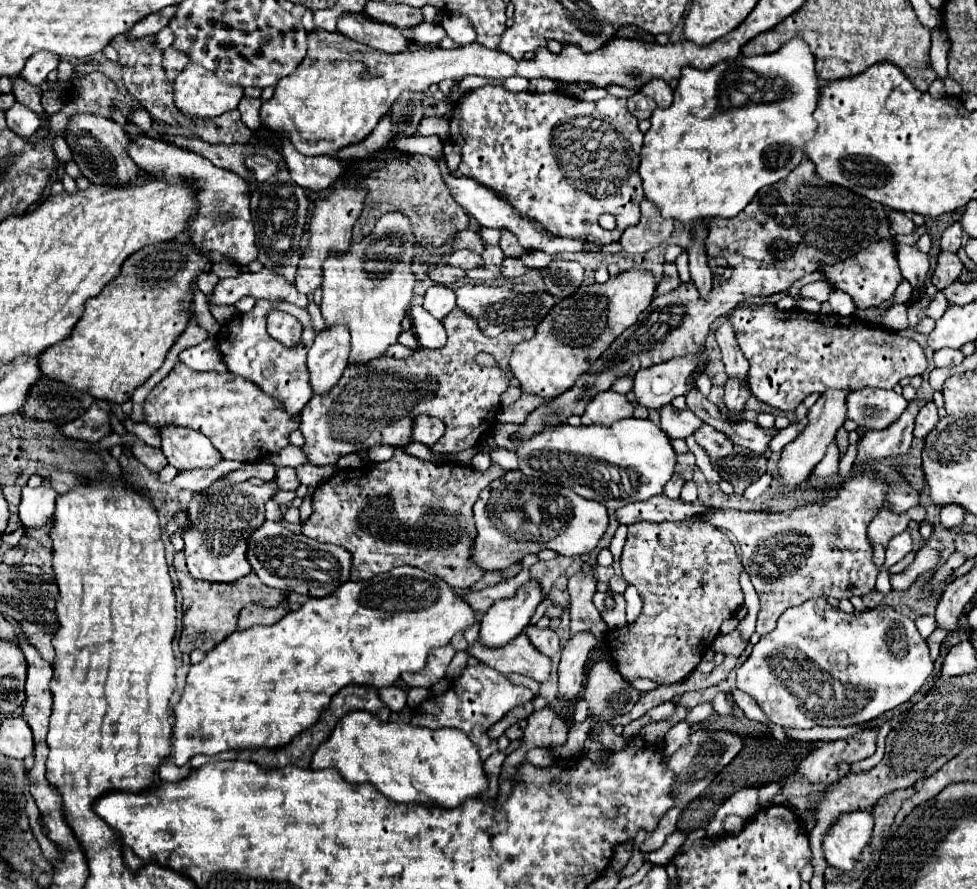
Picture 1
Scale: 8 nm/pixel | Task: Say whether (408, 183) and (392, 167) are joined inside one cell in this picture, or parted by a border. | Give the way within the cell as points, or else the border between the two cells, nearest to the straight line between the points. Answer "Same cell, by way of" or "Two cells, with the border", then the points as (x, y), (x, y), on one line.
Same cell, by way of (401, 186)

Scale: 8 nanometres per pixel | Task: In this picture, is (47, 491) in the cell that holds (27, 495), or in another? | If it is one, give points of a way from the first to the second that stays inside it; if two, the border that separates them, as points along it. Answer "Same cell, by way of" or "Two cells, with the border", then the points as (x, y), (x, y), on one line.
Same cell, by way of (45, 499)

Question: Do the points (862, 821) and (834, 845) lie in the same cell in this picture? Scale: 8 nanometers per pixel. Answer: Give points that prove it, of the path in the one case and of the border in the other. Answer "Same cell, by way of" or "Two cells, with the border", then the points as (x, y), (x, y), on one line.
Same cell, by way of (844, 830)

